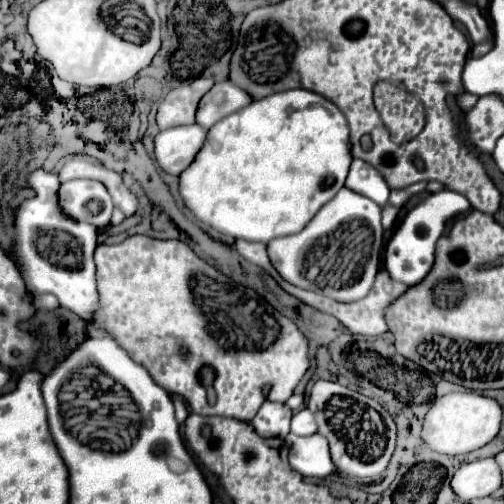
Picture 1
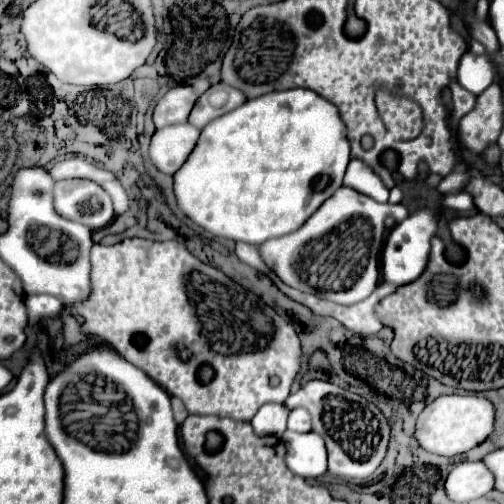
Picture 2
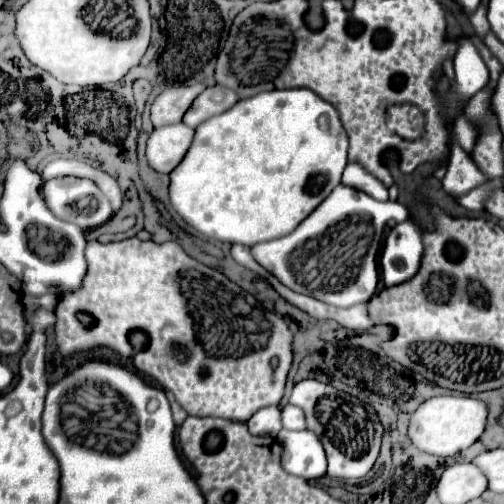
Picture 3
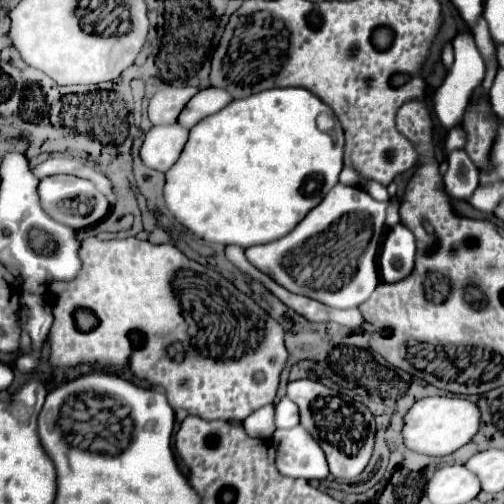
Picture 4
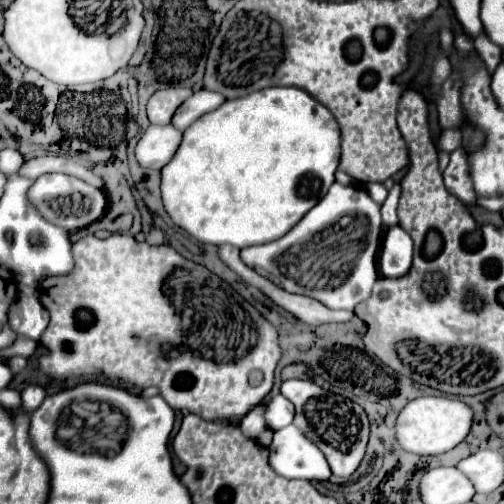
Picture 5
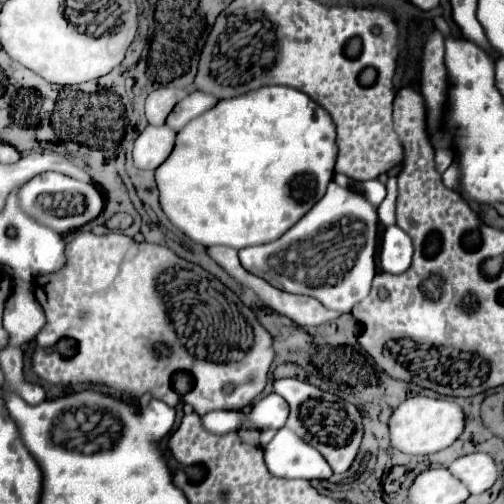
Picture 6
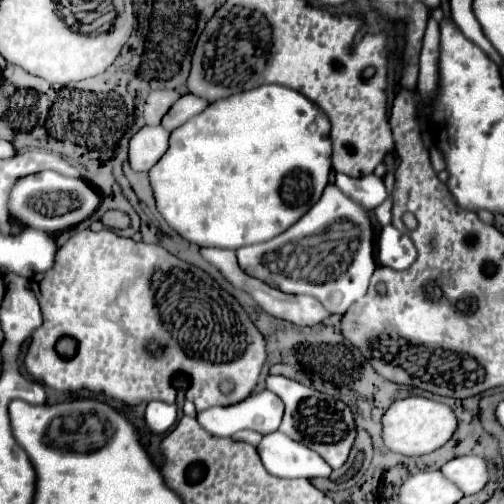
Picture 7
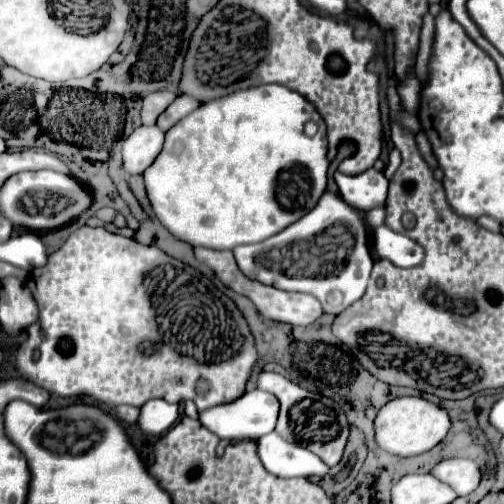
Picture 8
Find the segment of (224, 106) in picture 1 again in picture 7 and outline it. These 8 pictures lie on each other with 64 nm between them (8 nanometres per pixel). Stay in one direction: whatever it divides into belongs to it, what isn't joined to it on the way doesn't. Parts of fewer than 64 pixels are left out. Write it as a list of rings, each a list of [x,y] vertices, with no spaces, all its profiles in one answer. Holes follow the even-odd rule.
[[[184,94],[180,100],[176,100],[176,104],[168,110],[168,114],[162,120],[162,126],[168,128],[170,132],[176,130],[178,126],[182,126],[184,122],[188,122],[192,116],[196,116],[198,112],[202,112],[204,108],[208,108],[208,100],[194,96],[194,94]]]

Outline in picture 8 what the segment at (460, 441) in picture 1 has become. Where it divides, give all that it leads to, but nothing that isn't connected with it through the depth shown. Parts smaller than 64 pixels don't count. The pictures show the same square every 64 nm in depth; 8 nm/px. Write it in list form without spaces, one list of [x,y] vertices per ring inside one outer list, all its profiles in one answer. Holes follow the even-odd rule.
[[[404,396],[390,400],[376,416],[376,444],[378,448],[396,456],[418,456],[440,444],[450,430],[448,412],[420,396]]]

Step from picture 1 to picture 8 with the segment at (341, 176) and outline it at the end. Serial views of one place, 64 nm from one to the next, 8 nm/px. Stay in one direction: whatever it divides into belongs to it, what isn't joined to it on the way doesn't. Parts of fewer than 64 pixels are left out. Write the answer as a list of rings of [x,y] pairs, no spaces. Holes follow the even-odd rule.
[[[262,84],[256,88],[248,88],[248,90],[240,90],[234,94],[228,94],[224,98],[212,100],[202,104],[198,110],[194,110],[190,116],[186,116],[184,120],[180,120],[176,126],[172,126],[166,132],[166,142],[164,142],[164,150],[158,154],[158,158],[154,160],[154,164],[144,172],[144,182],[146,182],[146,192],[148,198],[152,202],[152,208],[156,212],[156,216],[160,218],[160,222],[180,240],[192,244],[192,246],[206,246],[212,250],[232,250],[238,244],[254,244],[254,242],[262,242],[278,232],[282,232],[286,226],[294,224],[296,220],[300,220],[306,212],[310,212],[316,202],[320,200],[320,196],[326,190],[326,180],[328,180],[328,140],[326,140],[326,124],[324,118],[318,114],[318,110],[300,94],[296,94],[294,90],[280,86],[280,84]],[[308,126],[314,126],[314,132],[308,132]]]

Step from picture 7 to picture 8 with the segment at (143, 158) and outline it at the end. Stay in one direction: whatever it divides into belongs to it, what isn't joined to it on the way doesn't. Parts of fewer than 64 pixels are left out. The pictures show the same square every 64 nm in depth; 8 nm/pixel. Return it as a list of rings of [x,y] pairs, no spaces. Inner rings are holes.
[[[156,126],[136,128],[124,142],[122,158],[124,170],[130,174],[142,174],[160,154],[164,146],[164,132]]]

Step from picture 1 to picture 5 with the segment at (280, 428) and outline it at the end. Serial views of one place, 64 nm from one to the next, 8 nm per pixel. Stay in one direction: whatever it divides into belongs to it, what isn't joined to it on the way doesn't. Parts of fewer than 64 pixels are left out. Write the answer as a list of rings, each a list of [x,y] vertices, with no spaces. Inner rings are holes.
[[[256,406],[248,416],[244,416],[244,420],[240,422],[240,428],[248,438],[256,438],[260,432],[268,430],[268,424],[264,420],[264,410]]]

